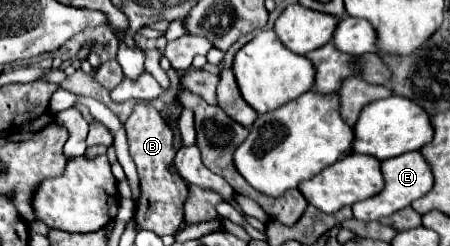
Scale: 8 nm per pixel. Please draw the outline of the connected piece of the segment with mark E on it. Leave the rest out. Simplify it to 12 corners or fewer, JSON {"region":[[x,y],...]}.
{"region":[[419,152],[383,160],[383,192],[353,204],[361,222],[379,220],[433,186]]}

